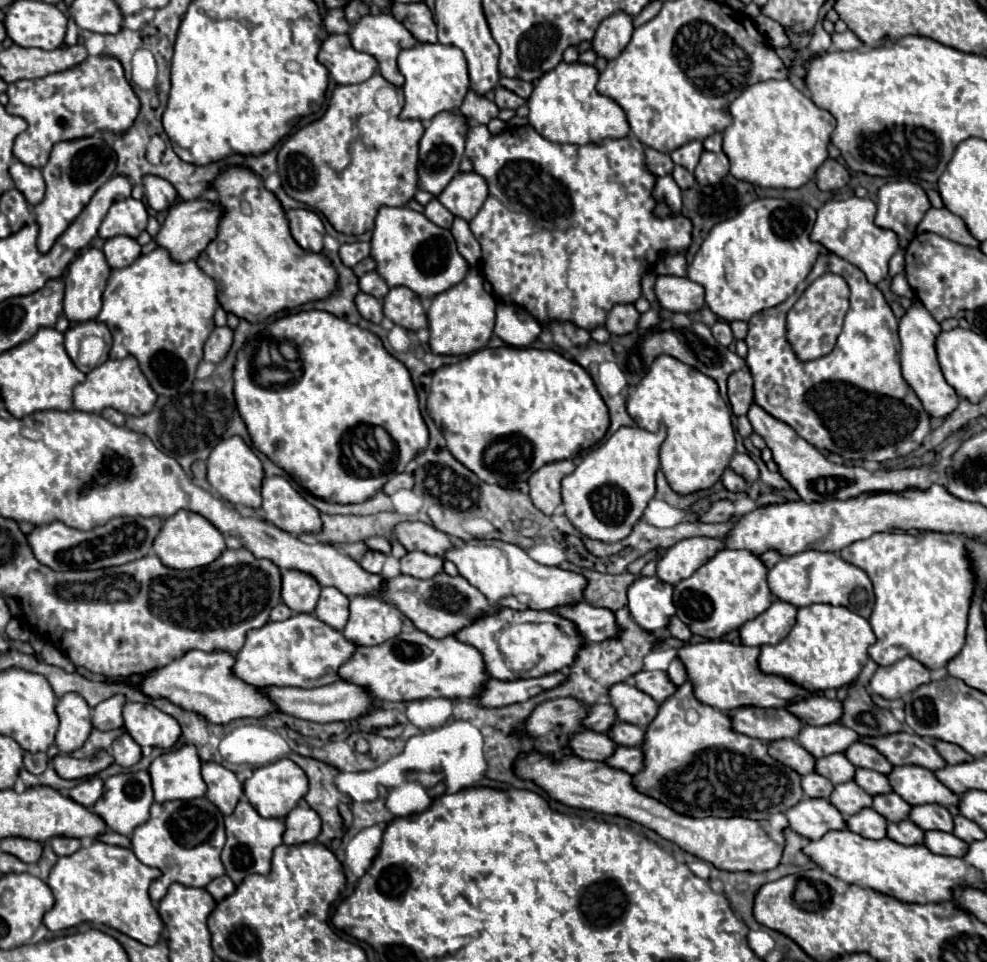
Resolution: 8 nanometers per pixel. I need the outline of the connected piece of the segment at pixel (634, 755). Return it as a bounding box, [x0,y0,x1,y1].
[604,746,644,774]

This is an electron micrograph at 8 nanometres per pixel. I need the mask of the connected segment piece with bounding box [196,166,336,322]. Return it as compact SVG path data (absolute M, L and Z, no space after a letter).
M224 166L212 182L212 190L218 194L222 220L216 238L208 244L208 248L200 254L196 262L216 282L218 302L226 312L232 312L248 322L262 322L264 318L280 310L296 308L306 302L326 298L336 290L336 272L330 260L324 254L306 252L294 242L280 200L276 198L276 194L264 188L264 180L256 172L244 166Z

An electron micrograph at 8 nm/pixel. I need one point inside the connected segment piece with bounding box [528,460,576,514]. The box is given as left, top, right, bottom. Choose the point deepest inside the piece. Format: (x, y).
(544, 484)

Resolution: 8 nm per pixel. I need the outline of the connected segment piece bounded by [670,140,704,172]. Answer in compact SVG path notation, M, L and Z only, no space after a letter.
M694 140L694 142L688 142L688 144L680 146L680 148L676 148L676 150L670 154L670 158L674 160L674 164L684 166L688 172L694 172L696 164L698 164L698 160L700 160L702 150L704 150L704 148L702 148L702 142Z

